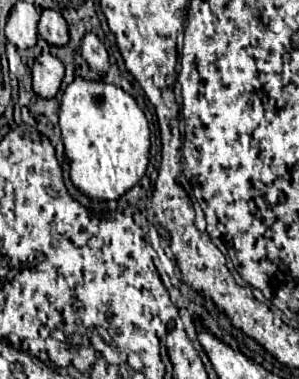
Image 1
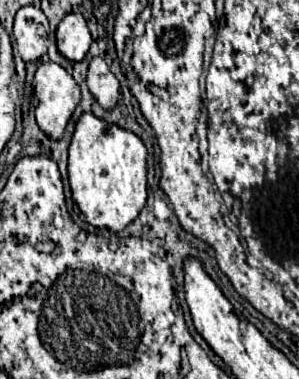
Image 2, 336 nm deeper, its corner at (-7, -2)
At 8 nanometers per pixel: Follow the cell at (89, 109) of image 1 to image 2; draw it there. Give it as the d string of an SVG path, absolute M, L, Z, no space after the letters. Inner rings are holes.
M84 113L80 117L72 135L70 149L68 149L68 175L70 175L72 199L80 207L82 219L88 225L118 233L138 217L138 213L146 205L146 155L148 153L142 139L134 135L132 131L100 121L92 113Z

